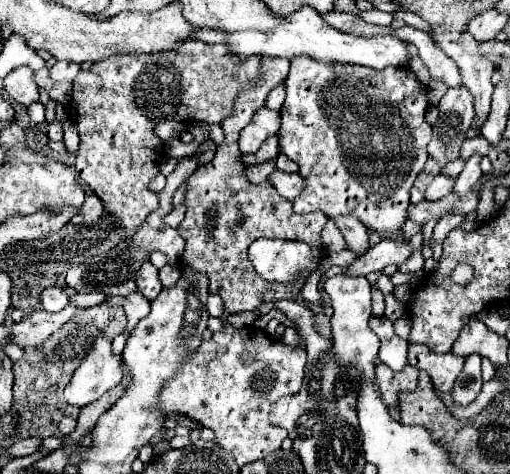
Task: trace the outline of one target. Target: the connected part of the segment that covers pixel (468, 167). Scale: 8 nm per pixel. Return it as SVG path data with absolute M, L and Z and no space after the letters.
M472 155L472 157L466 161L462 173L456 177L454 191L460 193L460 195L464 195L480 177L482 177L482 171L480 171L480 155Z

